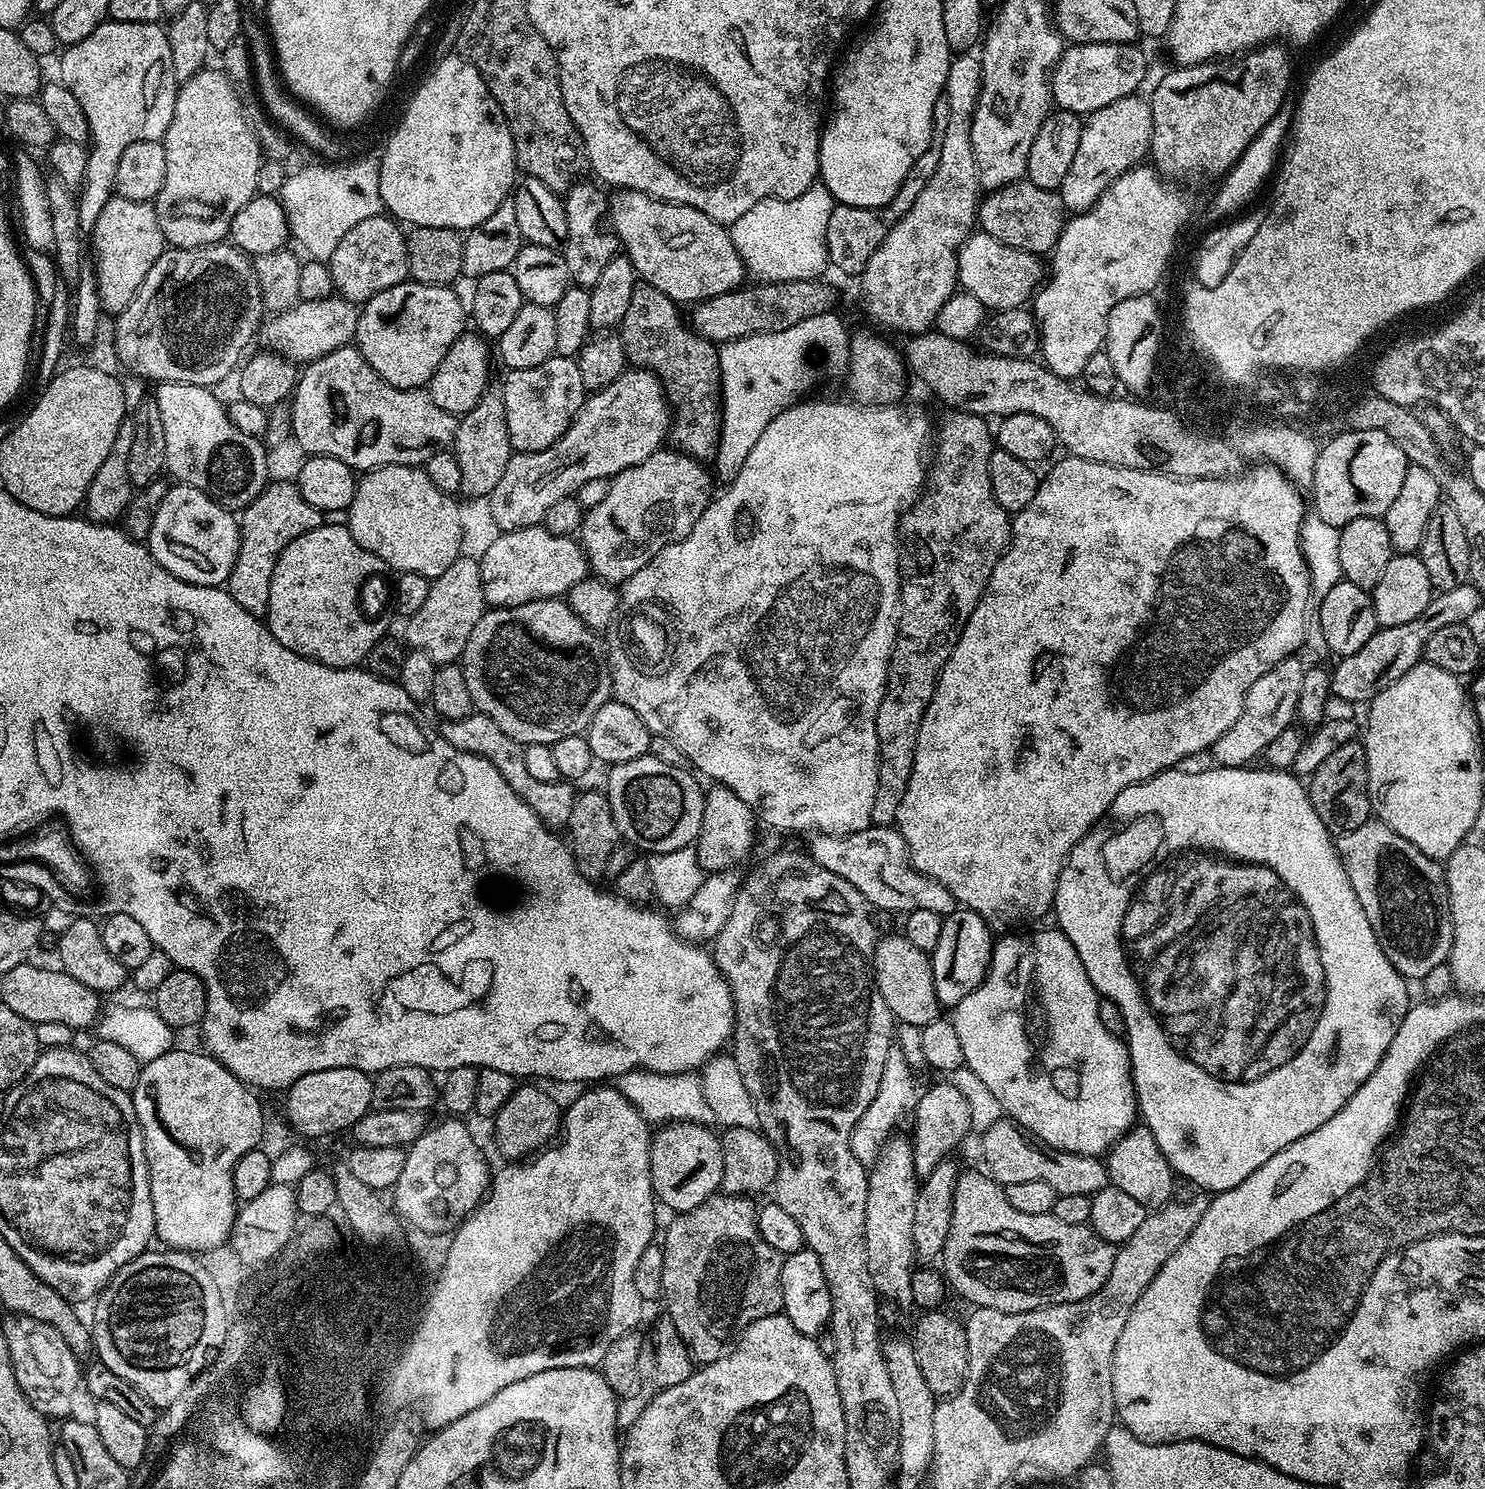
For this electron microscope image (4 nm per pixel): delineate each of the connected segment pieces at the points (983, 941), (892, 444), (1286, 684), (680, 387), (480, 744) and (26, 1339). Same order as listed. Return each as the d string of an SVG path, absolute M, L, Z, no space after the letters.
M957 910L947 917L942 928L942 938L938 938L938 946L930 954L932 961L932 977L936 1000L945 1009L955 1009L957 1004L975 990L992 965L992 949L994 932L988 927L979 912Z
M812 400L812 401L810 401L810 402L809 402L809 404L800 404L800 403L801 403L801 402L796 402L796 403L793 403L793 404L792 404L792 405L791 405L791 406L789 406L789 407L787 407L787 408L785 408L785 409L784 409L784 411L782 411L782 412L779 412L779 413L777 413L777 415L776 415L776 417L774 417L774 419L773 419L773 420L772 420L772 421L771 421L771 422L770 422L770 426L766 426L766 430L762 430L762 438L758 438L758 442L756 442L756 443L755 443L755 445L754 445L754 450L750 450L750 455L748 455L748 456L747 456L747 457L746 457L746 462L744 462L744 463L743 463L743 465L742 465L742 470L740 470L740 471L739 471L739 472L738 472L738 476L737 476L737 478L736 478L736 480L735 480L735 481L733 481L733 482L732 482L732 483L729 483L729 484L728 484L728 485L727 485L727 487L725 487L725 488L724 488L724 490L725 490L725 492L724 492L724 493L722 493L722 494L721 494L721 496L720 496L720 493L719 493L719 495L717 495L717 496L716 496L716 497L715 497L715 499L713 499L713 500L712 500L712 501L711 501L711 503L709 503L709 506L708 506L708 508L707 508L707 510L705 510L705 511L704 511L704 513L703 513L703 514L702 514L702 518L698 518L698 522L694 522L694 526L693 526L693 527L692 527L692 529L691 529L691 530L690 530L690 534L686 534L686 538L682 538L682 539L681 539L681 540L679 540L679 541L678 541L678 542L674 542L674 543L673 543L673 544L667 544L667 546L666 546L666 547L664 547L664 549L663 549L663 550L662 550L662 551L660 551L660 553L658 553L658 555L656 555L656 556L655 556L655 557L654 557L654 558L650 558L650 562L646 562L646 566L642 566L642 570L638 570L638 574L634 574L634 575L633 575L633 576L631 576L631 578L629 578L629 580L625 580L625 581L624 581L624 583L623 583L623 585L622 585L622 587L621 587L621 588L620 588L620 589L619 589L619 592L618 592L618 600L619 600L619 603L620 603L620 600L621 600L621 602L622 602L622 603L624 603L624 604L640 604L640 609L638 609L638 610L637 610L637 612L632 612L632 613L630 613L630 614L629 614L629 616L624 616L624 617L622 617L622 618L621 618L621 620L620 620L620 625L618 625L618 624L619 624L619 620L618 620L618 623L617 623L617 624L616 624L616 625L615 625L615 628L616 628L616 627L617 627L617 628L616 628L616 645L614 645L614 646L613 646L613 648L612 648L612 645L611 645L611 647L609 647L609 648L608 648L608 649L607 649L607 652L606 652L606 659L607 659L607 662L608 662L608 670L609 670L609 672L611 672L611 673L612 673L612 696L613 696L613 697L615 697L615 699L617 699L617 700L620 700L620 701L622 701L622 703L623 703L623 704L625 704L625 705L626 705L626 706L630 706L630 710L634 710L634 711L635 711L635 712L637 712L637 713L638 713L638 714L639 714L639 716L640 716L640 717L641 717L641 718L642 718L642 722L646 722L646 726L647 726L647 727L648 727L648 729L650 729L650 730L651 730L651 732L652 732L652 734L653 734L653 737L656 737L656 738L660 738L660 736L665 736L665 738L666 738L666 739L668 739L668 740L672 740L672 744L673 744L673 746L674 746L674 747L676 747L676 748L677 748L677 750L678 750L678 751L680 751L680 752L681 752L681 754L682 754L682 755L684 755L684 756L685 756L685 758L686 758L686 759L688 759L688 760L689 760L689 762L688 762L688 761L687 761L687 763L688 763L688 764L689 764L689 765L691 765L691 767L692 767L692 768L693 768L693 769L695 769L695 771L696 771L696 772L697 772L697 773L699 773L699 775L700 775L700 776L701 776L701 777L704 777L704 776L709 776L709 778L710 778L710 779L712 779L712 782L715 782L715 783L716 783L716 784L717 784L717 785L720 785L720 786L723 786L723 787L726 787L726 788L729 788L729 789L730 789L730 790L734 790L734 794L738 794L738 798L742 798L742 802L746 802L746 806L747 806L747 807L748 807L748 808L751 808L751 809L752 809L752 811L753 811L753 813L754 813L754 815L755 815L755 817L756 817L756 819L757 819L757 821L759 821L759 823L760 823L760 824L761 824L761 825L764 825L764 824L769 824L769 826L770 826L770 827L772 827L772 828L781 828L781 830L782 830L782 831L784 831L784 832L808 832L808 831L809 831L809 832L808 832L808 833L811 833L811 832L813 832L813 833L816 833L816 834L817 834L817 833L824 833L824 834L826 834L826 835L840 835L840 836L842 836L842 835L850 835L850 834L854 834L854 833L855 833L855 832L858 832L858 831L865 831L865 830L866 830L866 829L867 829L867 828L869 828L869 825L871 825L871 824L872 824L872 811L873 811L873 810L874 810L874 798L875 798L875 797L876 797L876 791L877 791L877 790L878 790L878 766L879 766L879 765L880 765L880 761L879 761L879 759L880 759L880 743L879 743L879 742L878 742L878 734L877 734L877 733L876 733L876 719L877 719L877 718L878 718L878 710L879 710L879 709L880 709L880 703L881 703L881 702L882 702L882 698L883 698L883 697L884 697L884 690L885 690L885 688L887 688L887 687L888 687L888 663L890 663L890 662L891 662L891 661L892 661L892 648L893 648L893 647L894 647L894 646L895 646L895 645L896 645L896 633L897 633L897 631L898 631L898 605L899 605L899 602L900 602L900 562L901 562L901 559L902 559L902 544L901 544L901 541L900 541L900 540L899 540L899 539L898 539L898 533L899 533L899 531L900 531L900 521L901 521L901 519L902 519L902 517L903 517L903 515L904 515L904 513L905 513L905 512L907 512L907 511L909 511L909 509L911 509L911 508L912 508L912 507L913 507L913 505L915 505L915 504L916 504L916 503L917 503L917 501L919 501L919 500L920 500L920 499L921 499L921 496L922 496L922 493L923 493L923 492L924 492L924 491L925 491L925 488L926 488L926 460L925 460L925 464L924 464L924 443L926 443L926 442L927 442L927 440L928 440L928 420L927 420L927 418L926 418L926 417L924 417L924 416L923 416L923 414L922 414L922 413L920 413L920 412L912 412L912 413L908 413L908 412L903 412L903 410L902 410L902 409L900 409L900 406L881 406L881 405L879 405L879 404L866 404L866 405L863 405L863 406L861 406L861 405L859 405L859 404L857 404L857 403L855 403L855 402L847 402L847 403L848 403L848 404L835 404L835 402L834 402L834 401L832 401L832 400Z
M1299 655L1287 656L1282 662L1278 662L1269 672L1262 674L1244 699L1242 714L1238 714L1238 722L1234 722L1226 734L1222 734L1212 743L1210 755L1211 763L1222 768L1243 768L1251 765L1252 760L1259 757L1282 730L1293 727L1296 720L1296 707L1298 698L1302 694L1302 682L1306 664L1299 660Z
M637 283L630 298L630 310L626 310L624 320L618 326L620 341L624 344L624 355L629 365L644 368L660 380L665 390L665 397L672 409L669 441L677 450L692 456L701 462L711 461L716 454L723 420L723 403L720 394L720 348L692 331L691 327L680 317L681 309L676 301L666 298L654 286Z
M473 711L472 715L466 718L444 720L441 725L439 725L438 731L446 738L446 742L450 742L450 746L472 752L476 756L486 758L494 766L498 766L498 772L502 774L502 778L506 778L506 782L514 790L514 794L522 797L526 806L530 806L530 810L534 810L534 814L538 814L549 828L560 830L567 825L574 799L573 785L568 782L547 784L538 782L538 778L533 778L526 770L524 748L512 740L510 734L505 734L498 727L498 722L494 722L494 718Z
M8 1314L5 1317L2 1331L6 1334L6 1350L10 1350L14 1378L22 1394L26 1394L30 1406L46 1418L71 1417L76 1391L80 1392L82 1388L82 1364L76 1361L79 1360L77 1353L72 1351L66 1338L54 1330L54 1326L30 1316Z

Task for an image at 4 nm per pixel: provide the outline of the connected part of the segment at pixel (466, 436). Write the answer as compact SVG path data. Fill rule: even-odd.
M499 391L485 392L471 410L461 415L457 421L452 451L458 458L458 466L461 467L460 492L463 495L481 496L481 498L491 495L509 464L509 458L514 454L509 440L509 428L506 426L505 400Z

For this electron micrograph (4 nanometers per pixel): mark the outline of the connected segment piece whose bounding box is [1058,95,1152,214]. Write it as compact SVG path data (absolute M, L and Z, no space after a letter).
M1139 95L1118 98L1110 106L1091 113L1084 120L1082 139L1078 141L1078 151L1070 171L1059 186L1060 197L1069 213L1079 214L1098 202L1098 198L1119 176L1137 167L1140 160L1149 155L1152 147L1152 105Z

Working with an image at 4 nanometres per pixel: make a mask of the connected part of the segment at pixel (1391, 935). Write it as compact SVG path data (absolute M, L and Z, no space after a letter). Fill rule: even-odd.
M1375 818L1358 826L1358 830L1339 833L1334 843L1346 870L1346 878L1350 878L1350 886L1354 886L1358 902L1362 902L1362 910L1366 910L1374 938L1378 938L1378 946L1382 946L1382 954L1390 958L1394 970L1398 970L1405 980L1415 982L1430 975L1439 964L1441 967L1452 949L1452 915L1448 909L1448 887L1443 867L1431 856L1422 854L1418 846L1406 842L1402 834L1394 834L1394 830Z

